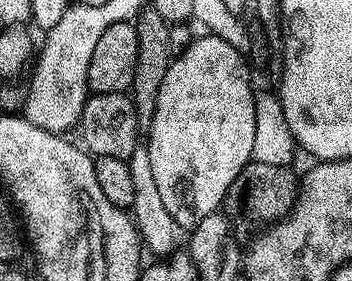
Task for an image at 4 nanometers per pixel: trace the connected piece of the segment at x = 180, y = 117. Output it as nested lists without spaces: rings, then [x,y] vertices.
[[[210,32],[204,35],[172,57],[161,92],[157,92],[151,131],[145,134],[153,180],[169,216],[181,228],[201,224],[205,216],[216,213],[226,203],[227,190],[241,168],[252,161],[257,93],[251,87],[252,67],[244,51],[233,48],[229,40]]]

